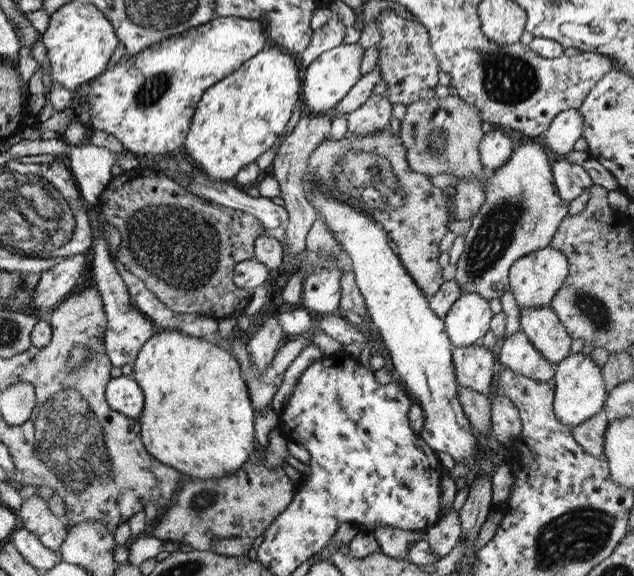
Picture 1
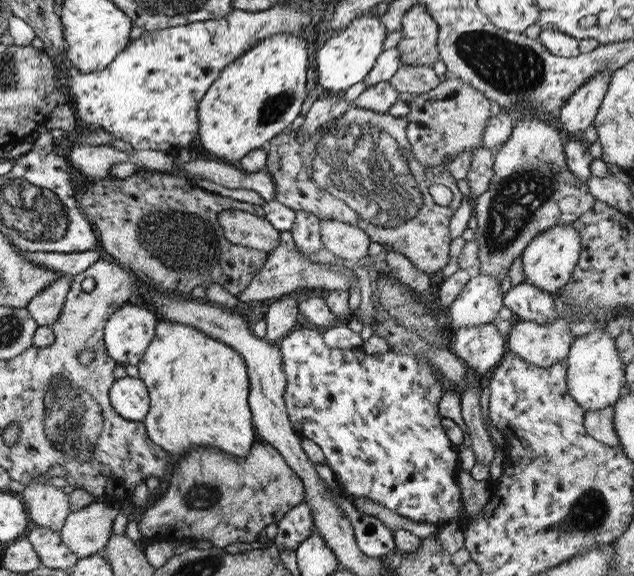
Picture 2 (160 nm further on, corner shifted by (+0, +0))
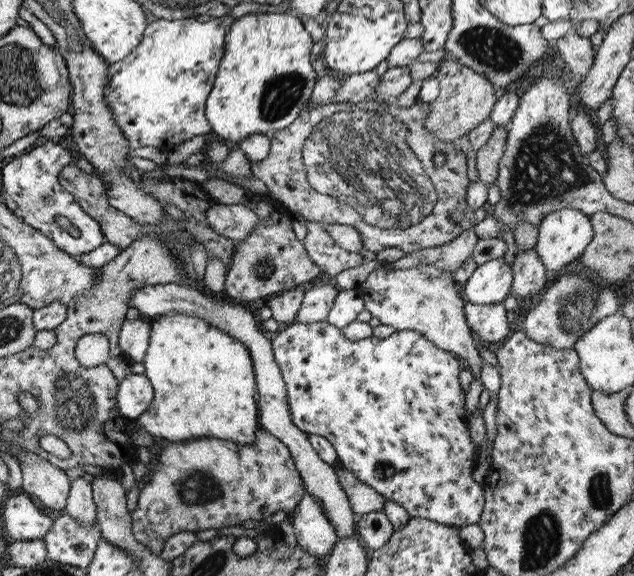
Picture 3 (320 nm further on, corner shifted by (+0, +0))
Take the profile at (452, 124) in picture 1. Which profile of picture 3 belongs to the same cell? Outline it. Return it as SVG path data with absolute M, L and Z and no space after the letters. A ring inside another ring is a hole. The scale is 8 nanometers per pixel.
M451 56L445 58L437 65L437 81L439 81L439 94L429 103L429 115L423 123L423 128L437 140L449 142L469 134L477 124L483 122L493 109L495 91L493 85L483 74L465 68Z

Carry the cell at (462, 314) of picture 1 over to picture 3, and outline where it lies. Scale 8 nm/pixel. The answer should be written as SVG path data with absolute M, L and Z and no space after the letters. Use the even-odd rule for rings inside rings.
M503 257L487 260L474 268L471 276L461 286L462 299L465 303L471 304L497 304L510 293L511 281L513 278L512 269L503 261Z

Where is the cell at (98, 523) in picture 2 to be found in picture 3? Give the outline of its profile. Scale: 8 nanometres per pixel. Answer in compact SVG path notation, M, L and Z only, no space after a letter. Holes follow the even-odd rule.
M76 477L70 481L70 487L63 512L71 515L74 521L86 525L95 523L95 505L92 501L92 483L83 477Z

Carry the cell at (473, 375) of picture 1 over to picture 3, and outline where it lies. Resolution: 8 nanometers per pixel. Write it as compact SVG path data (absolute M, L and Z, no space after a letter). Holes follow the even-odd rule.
M464 303L464 315L475 336L475 342L483 343L488 349L499 346L509 334L509 324L505 320L506 311L501 303Z

